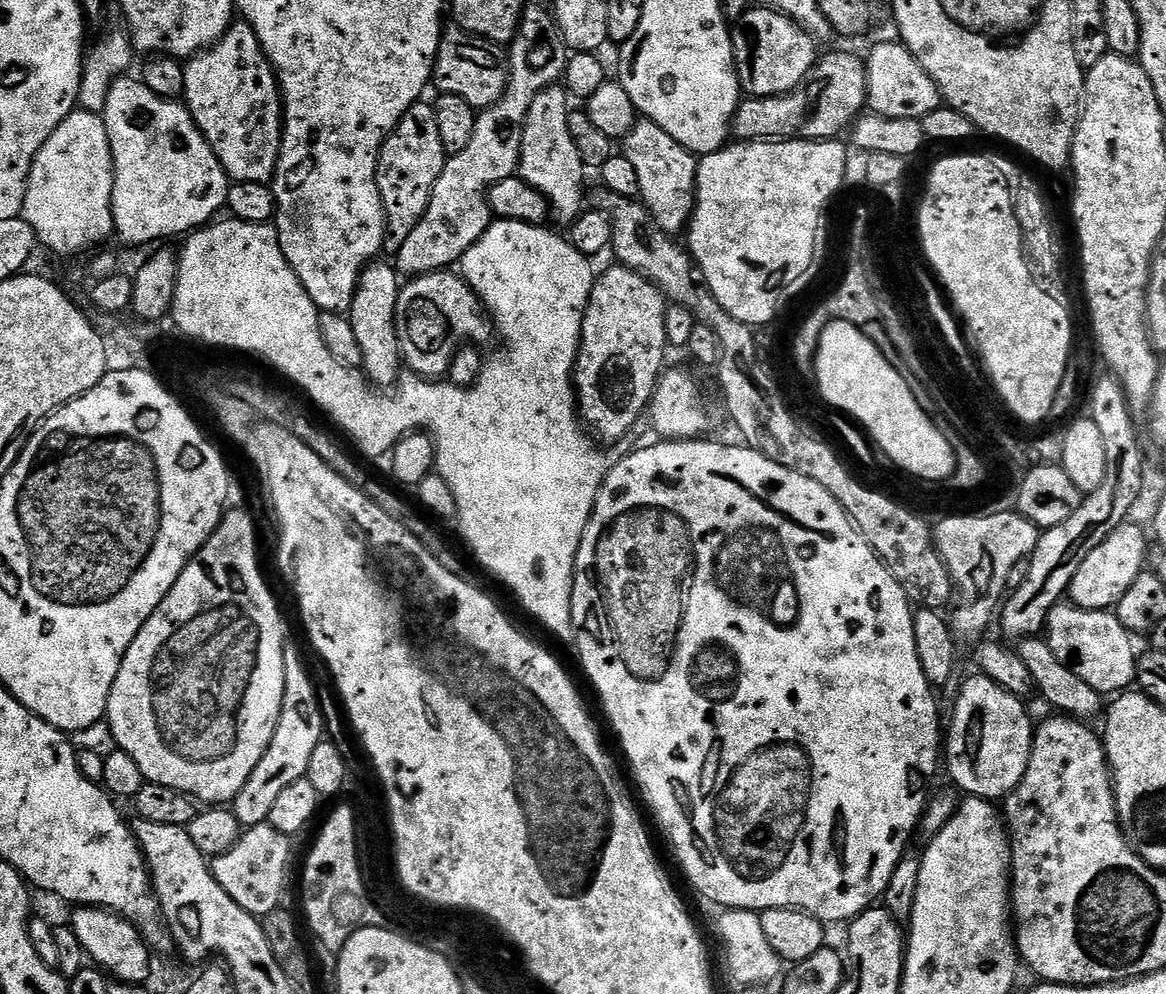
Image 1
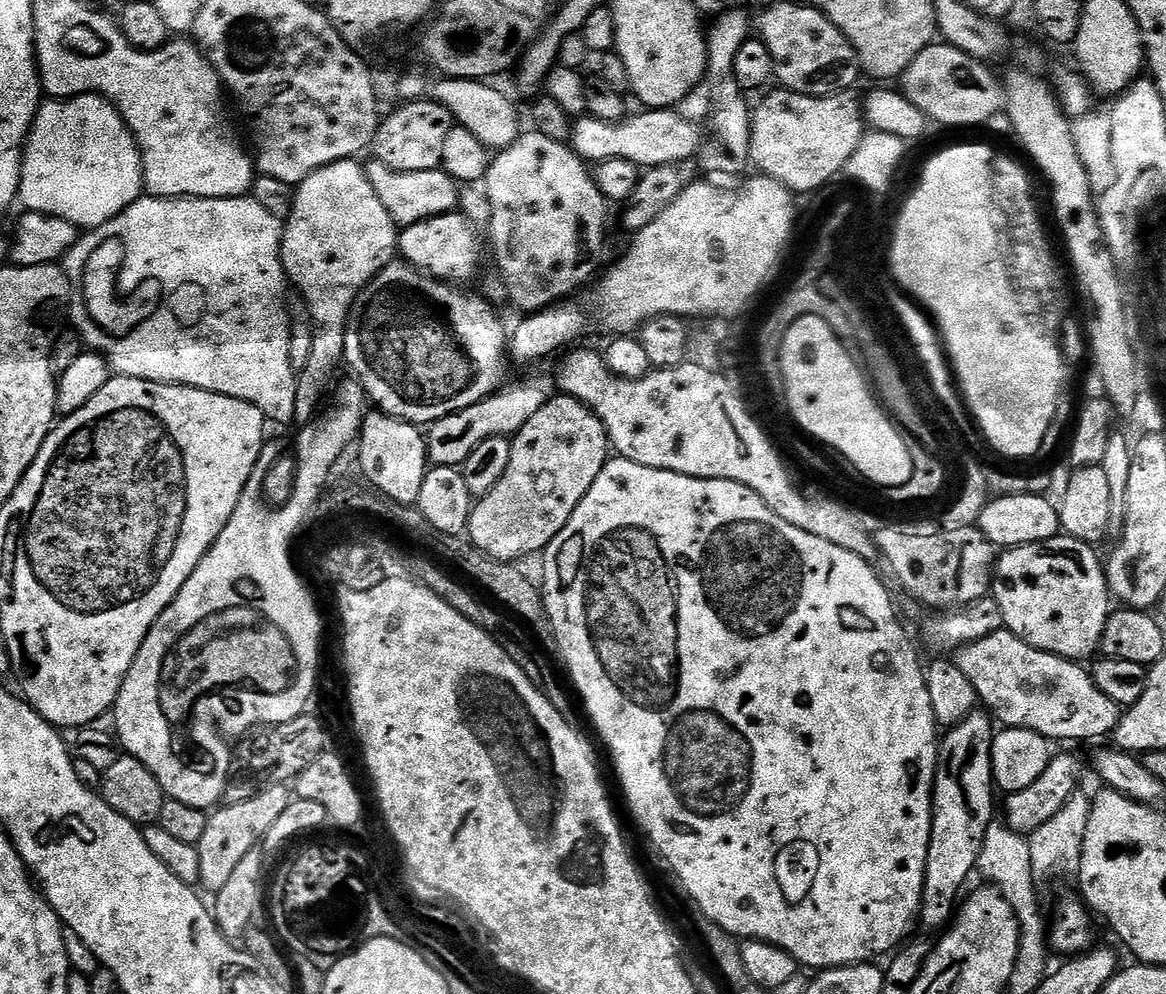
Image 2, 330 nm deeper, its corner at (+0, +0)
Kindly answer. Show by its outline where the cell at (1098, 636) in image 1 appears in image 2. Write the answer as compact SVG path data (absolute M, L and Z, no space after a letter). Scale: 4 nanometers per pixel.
M1067 534L1055 536L1046 542L1001 551L990 592L1002 610L1004 628L1022 638L1022 642L1064 660L1084 662L1087 656L1095 657L1110 615L1108 577L1105 565L1096 557L1096 551L1093 545L1084 544Z

